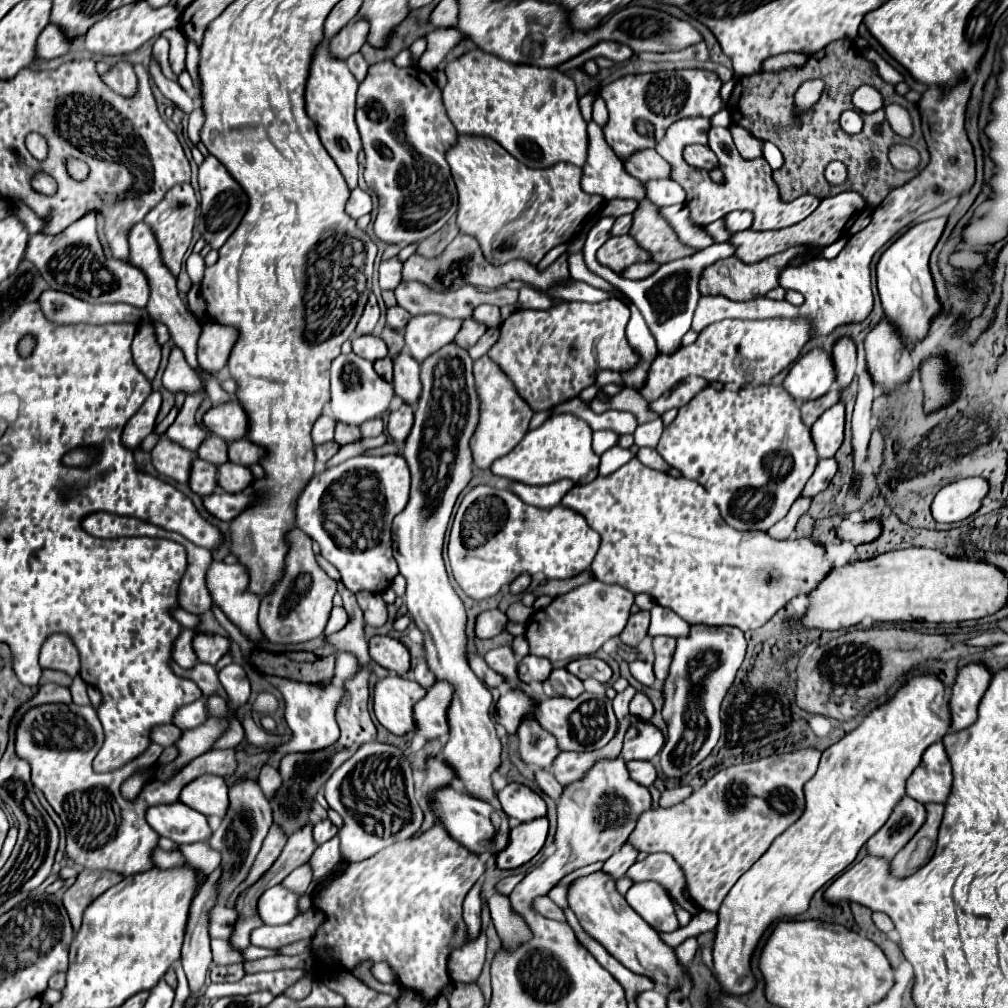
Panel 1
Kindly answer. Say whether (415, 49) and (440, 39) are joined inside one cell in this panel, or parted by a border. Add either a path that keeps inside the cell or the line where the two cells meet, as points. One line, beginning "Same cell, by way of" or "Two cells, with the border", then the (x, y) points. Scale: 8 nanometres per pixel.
Two cells, with the border (418, 69), (421, 56), (426, 52), (427, 49), (426, 40), (423, 37)

